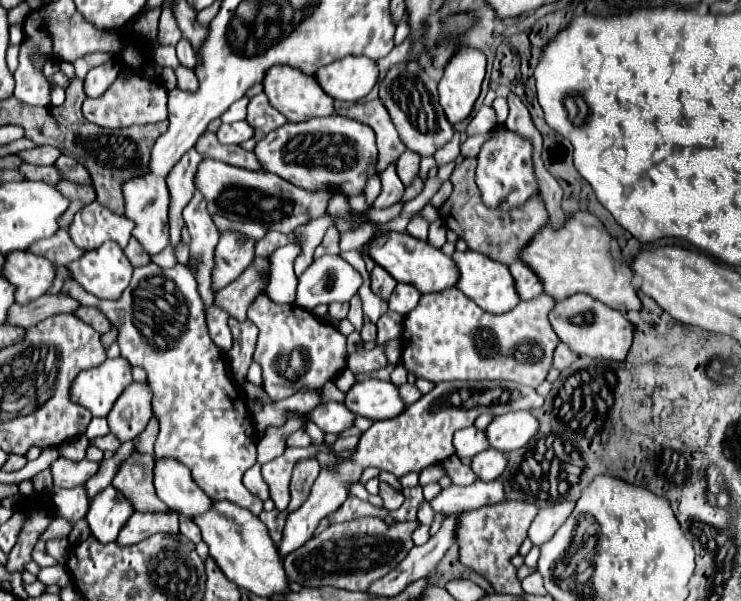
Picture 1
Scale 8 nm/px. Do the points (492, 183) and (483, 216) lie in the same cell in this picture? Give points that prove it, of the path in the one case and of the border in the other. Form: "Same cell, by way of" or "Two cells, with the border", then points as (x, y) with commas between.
Two cells, with the border (477, 158), (476, 182), (482, 195), (483, 203), (486, 206), (489, 206), (491, 209), (513, 210), (526, 206), (526, 202), (528, 202)

